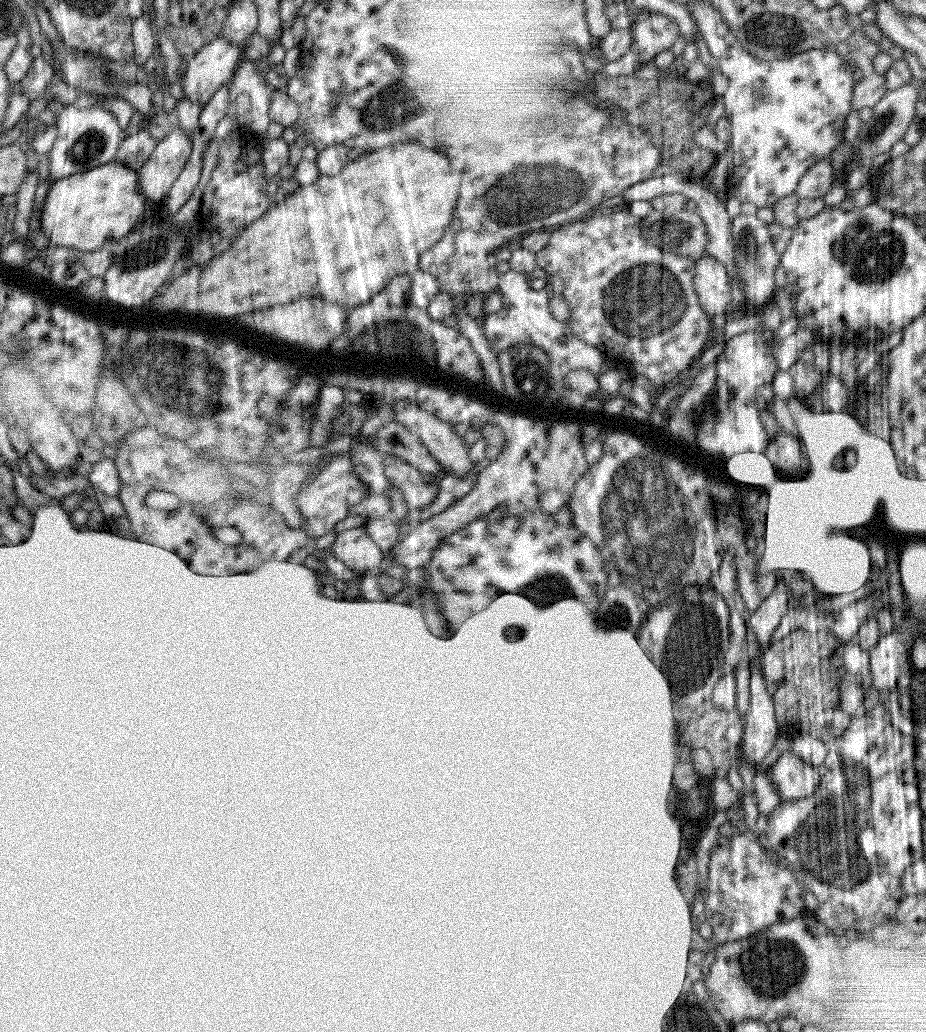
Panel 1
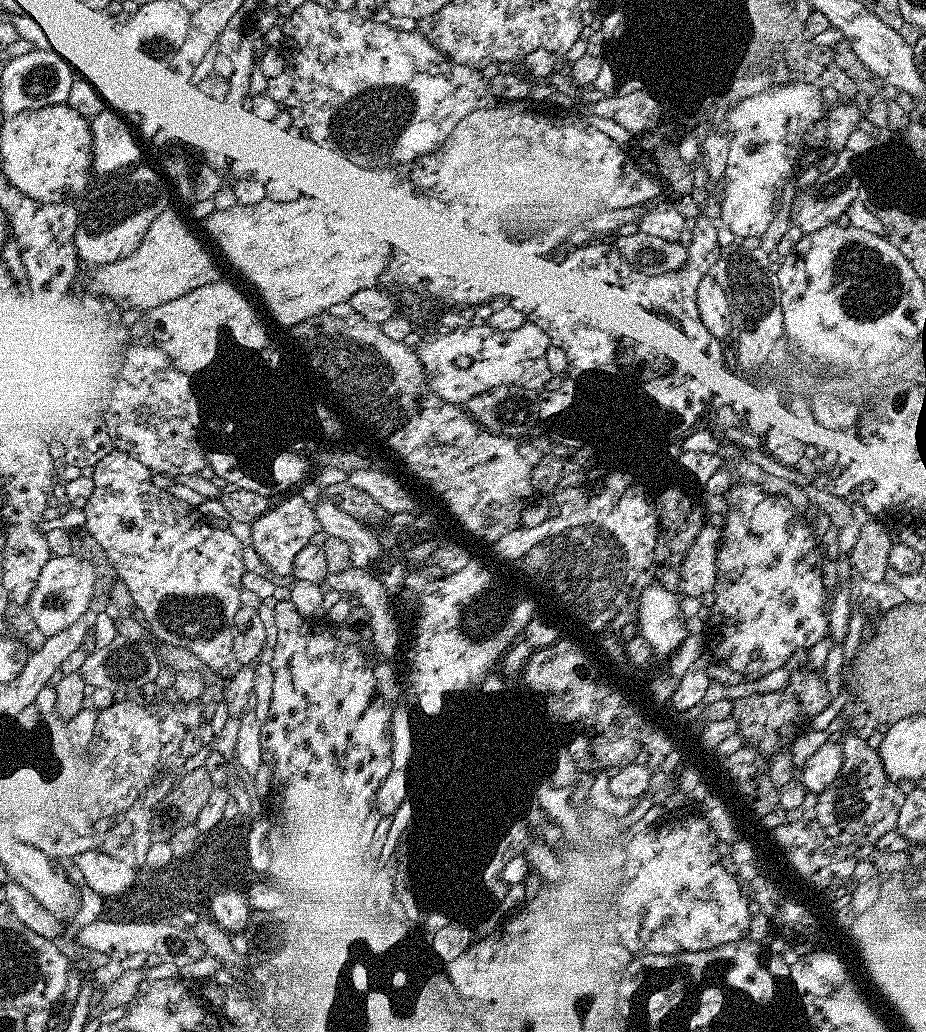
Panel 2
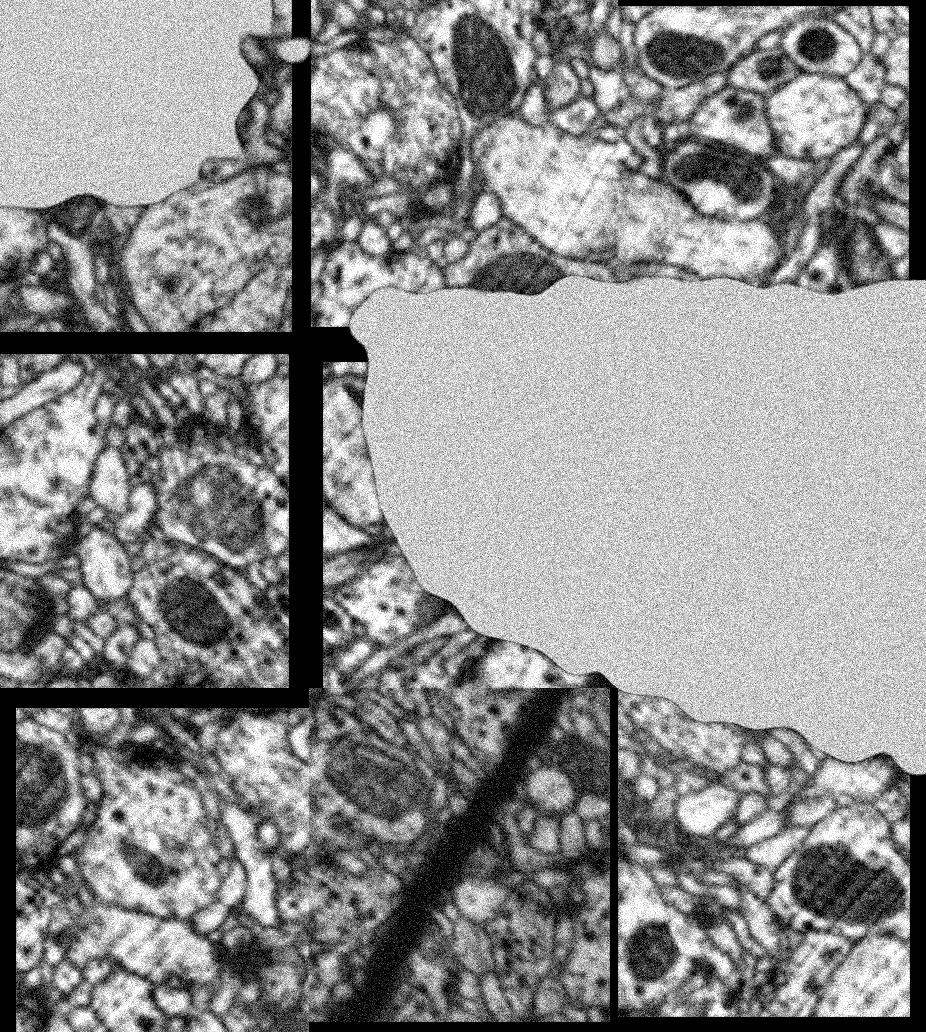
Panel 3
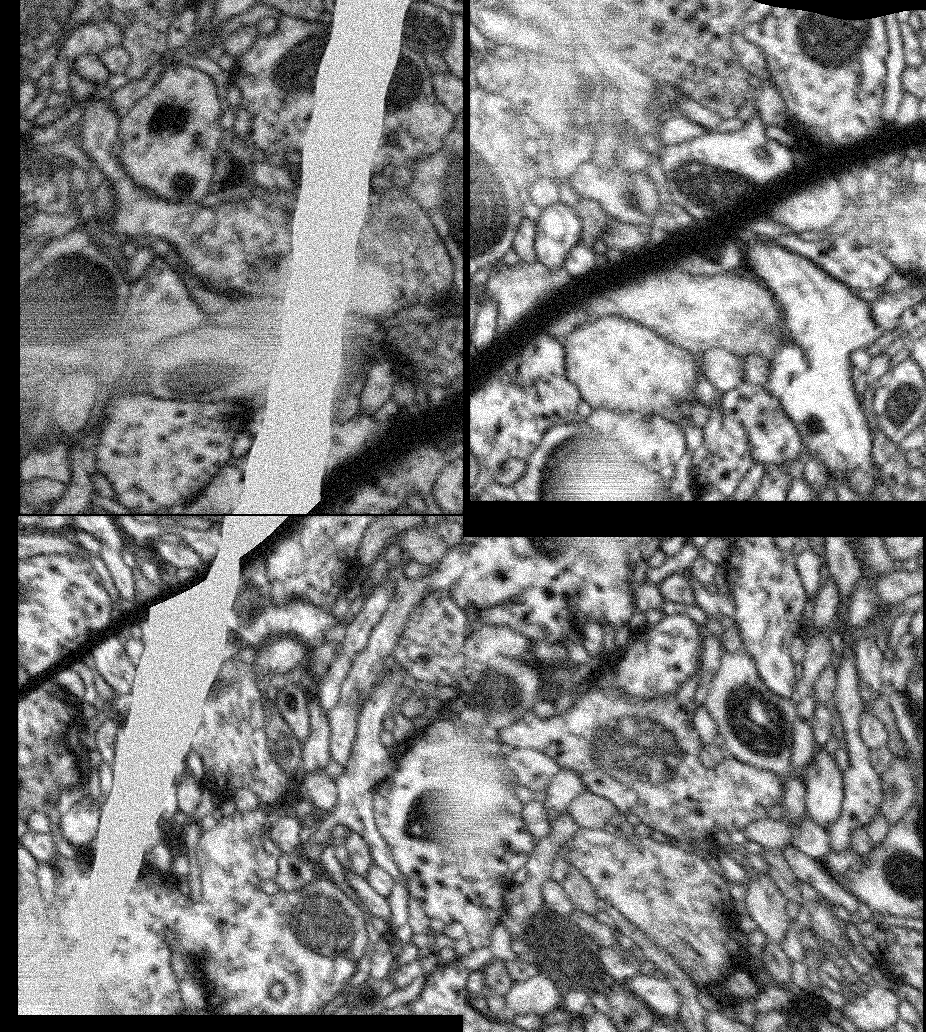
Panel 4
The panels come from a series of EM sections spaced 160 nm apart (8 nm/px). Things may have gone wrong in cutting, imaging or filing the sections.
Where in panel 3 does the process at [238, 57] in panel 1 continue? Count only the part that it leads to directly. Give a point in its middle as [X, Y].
[680, 47]

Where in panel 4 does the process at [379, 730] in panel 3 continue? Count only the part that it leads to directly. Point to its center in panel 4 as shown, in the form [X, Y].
[380, 908]

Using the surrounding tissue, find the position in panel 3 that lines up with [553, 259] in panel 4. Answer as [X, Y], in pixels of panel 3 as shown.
[556, 123]

